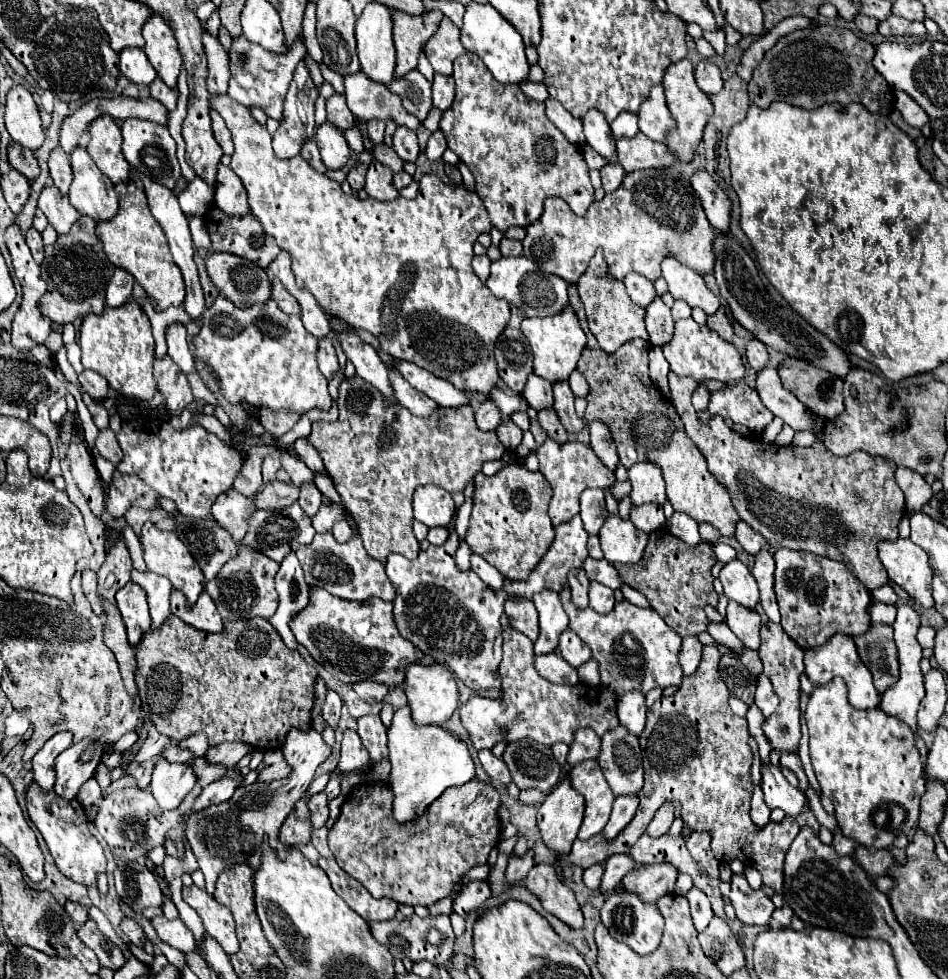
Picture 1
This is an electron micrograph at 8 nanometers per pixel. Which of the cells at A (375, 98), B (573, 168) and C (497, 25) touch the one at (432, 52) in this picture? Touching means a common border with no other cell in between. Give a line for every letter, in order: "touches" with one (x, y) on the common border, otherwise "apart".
A: apart
B: touches (454, 60)
C: touches (461, 40)

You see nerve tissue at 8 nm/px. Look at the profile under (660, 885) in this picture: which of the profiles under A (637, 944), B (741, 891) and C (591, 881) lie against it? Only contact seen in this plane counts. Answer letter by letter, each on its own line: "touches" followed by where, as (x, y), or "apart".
A: touches (639, 895)
B: apart
C: apart

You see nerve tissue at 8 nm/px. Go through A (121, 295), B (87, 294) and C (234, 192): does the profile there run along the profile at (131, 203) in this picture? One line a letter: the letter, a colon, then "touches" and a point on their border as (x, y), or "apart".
A: touches (127, 272)
B: touches (102, 246)
C: apart

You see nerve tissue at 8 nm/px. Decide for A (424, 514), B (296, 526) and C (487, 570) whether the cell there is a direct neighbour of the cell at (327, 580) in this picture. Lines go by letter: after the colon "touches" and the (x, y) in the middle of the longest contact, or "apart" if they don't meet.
A: apart
B: touches (305, 544)
C: apart

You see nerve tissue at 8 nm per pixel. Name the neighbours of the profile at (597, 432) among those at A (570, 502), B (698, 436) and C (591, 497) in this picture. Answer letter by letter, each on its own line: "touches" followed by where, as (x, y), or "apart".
A: touches (600, 459)
B: apart
C: apart

